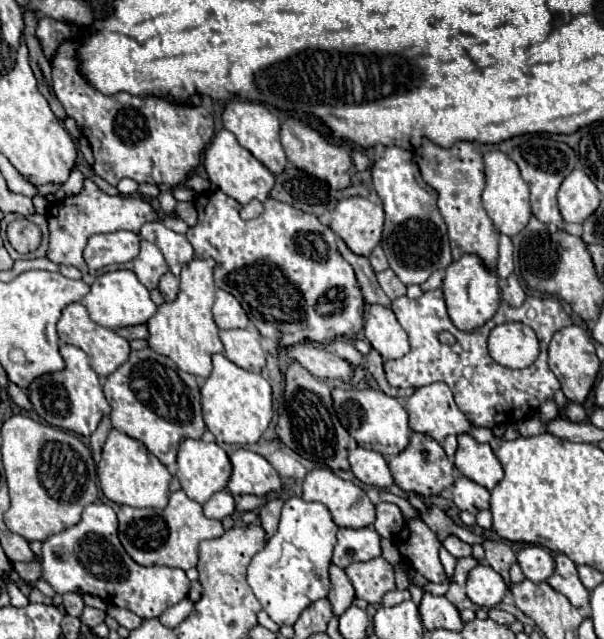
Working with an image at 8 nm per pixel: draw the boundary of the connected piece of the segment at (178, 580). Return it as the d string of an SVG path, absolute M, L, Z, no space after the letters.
M101 501L87 505L75 527L63 529L43 541L41 567L43 579L51 583L59 595L67 591L85 591L101 597L107 605L129 609L143 619L159 617L167 607L185 599L191 585L183 569L137 565L117 539L115 511Z

